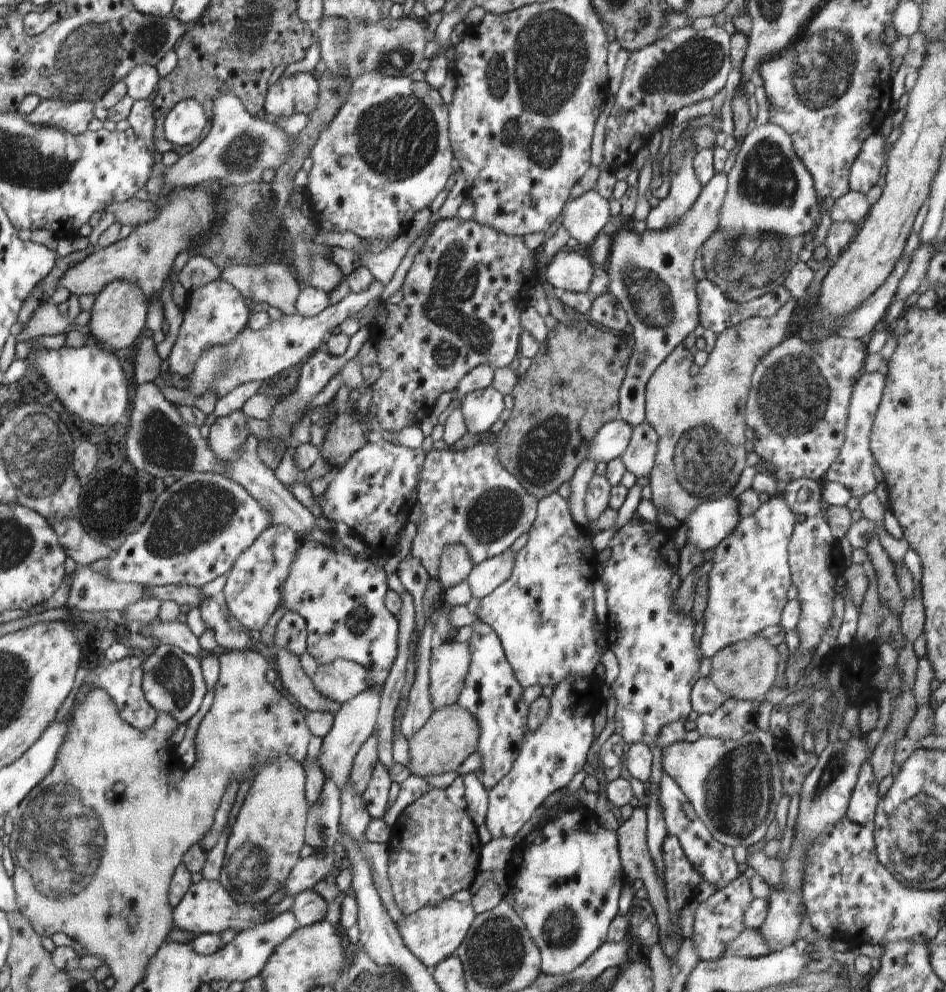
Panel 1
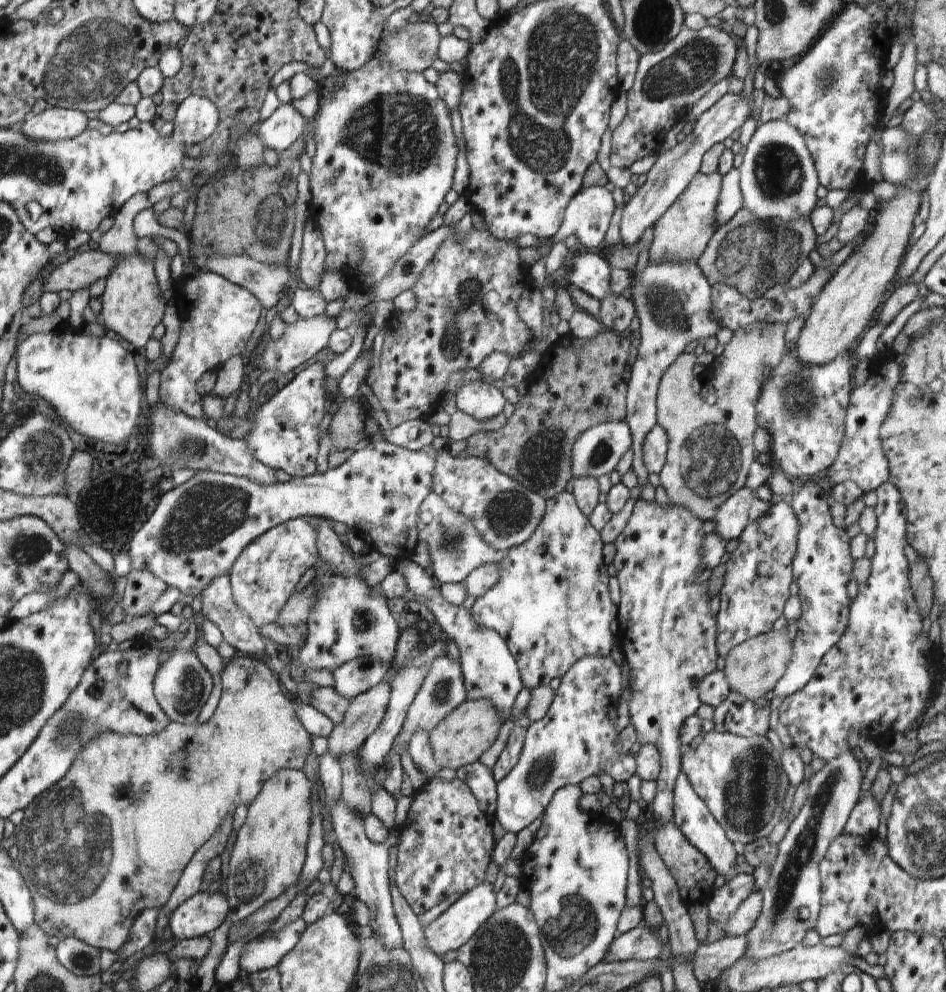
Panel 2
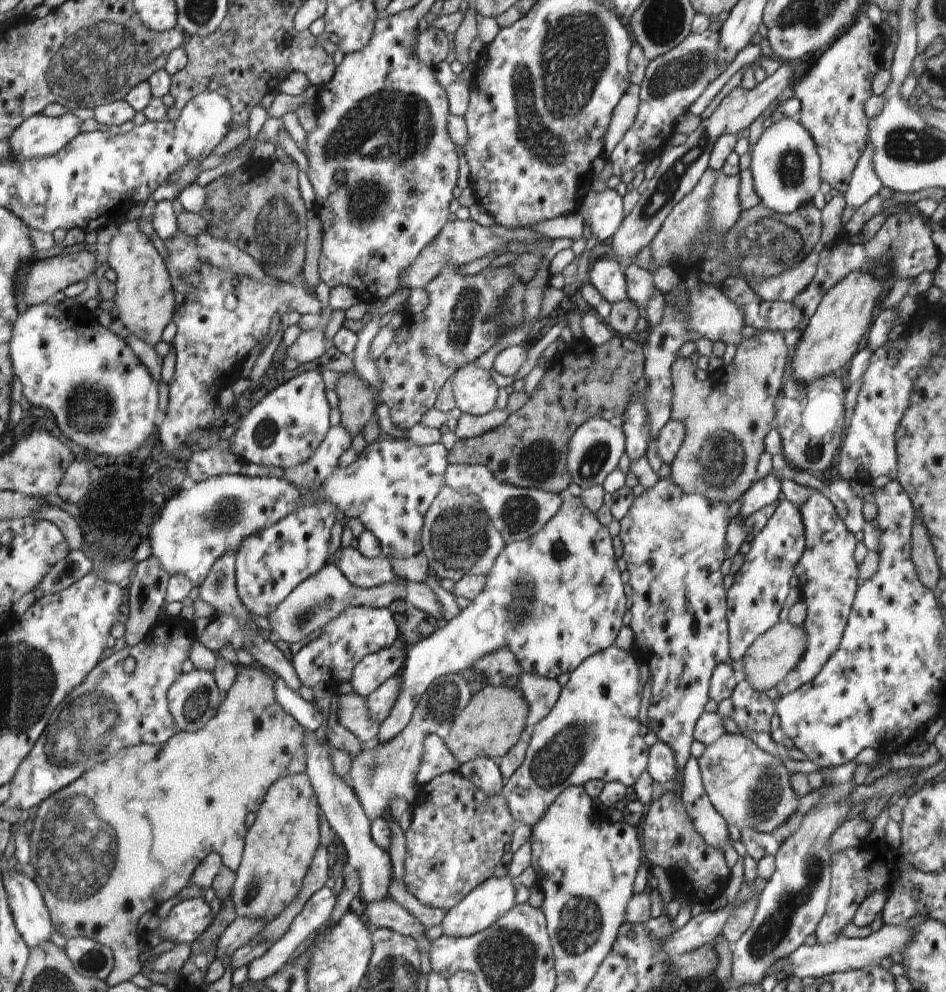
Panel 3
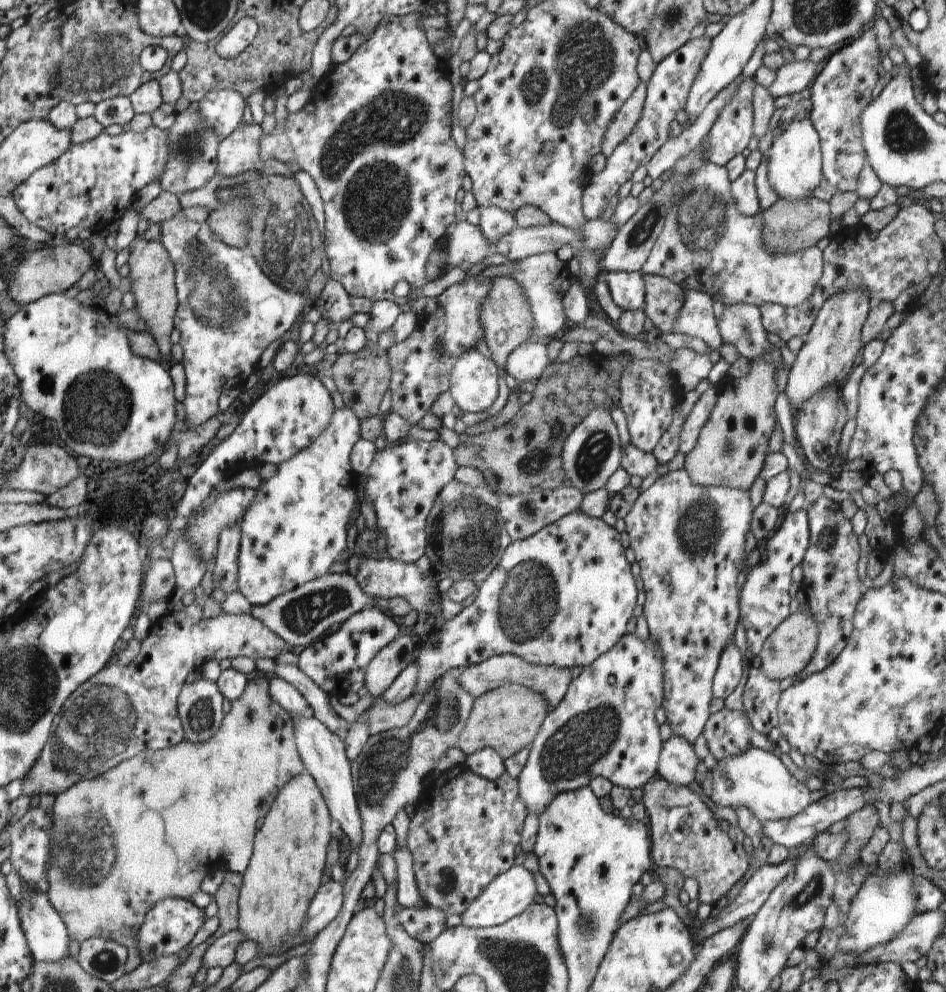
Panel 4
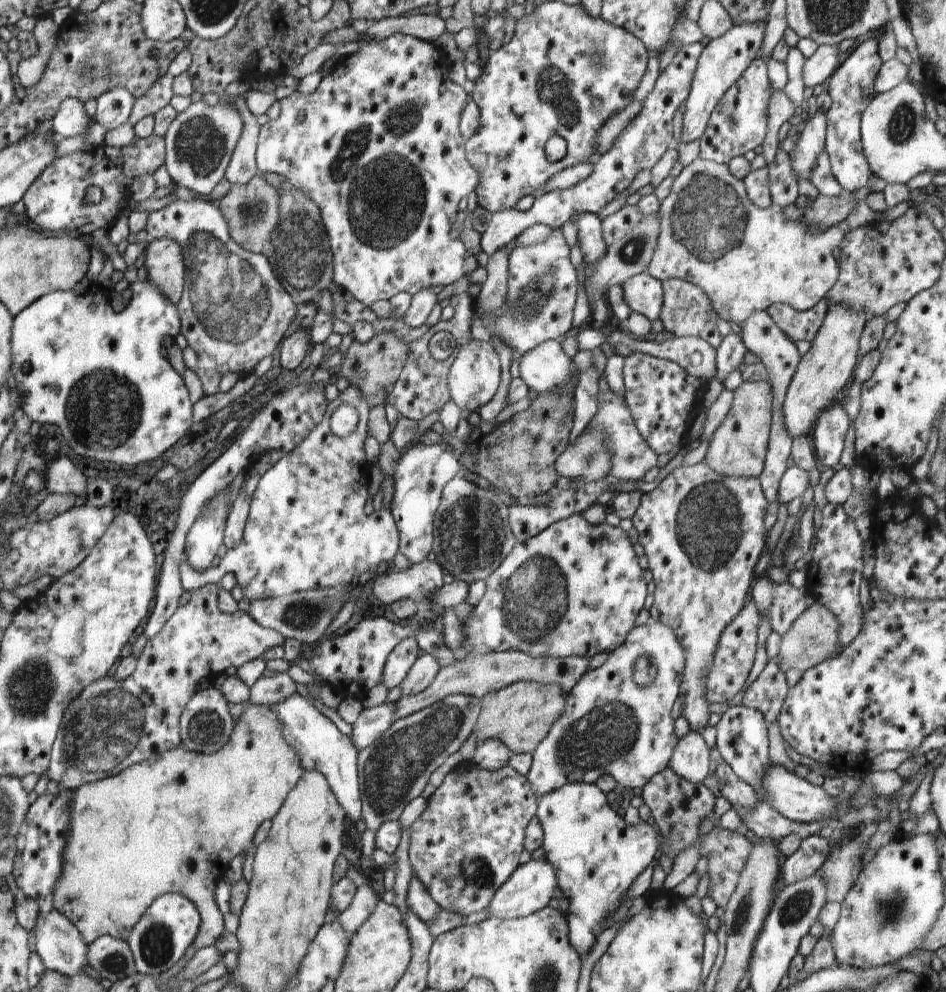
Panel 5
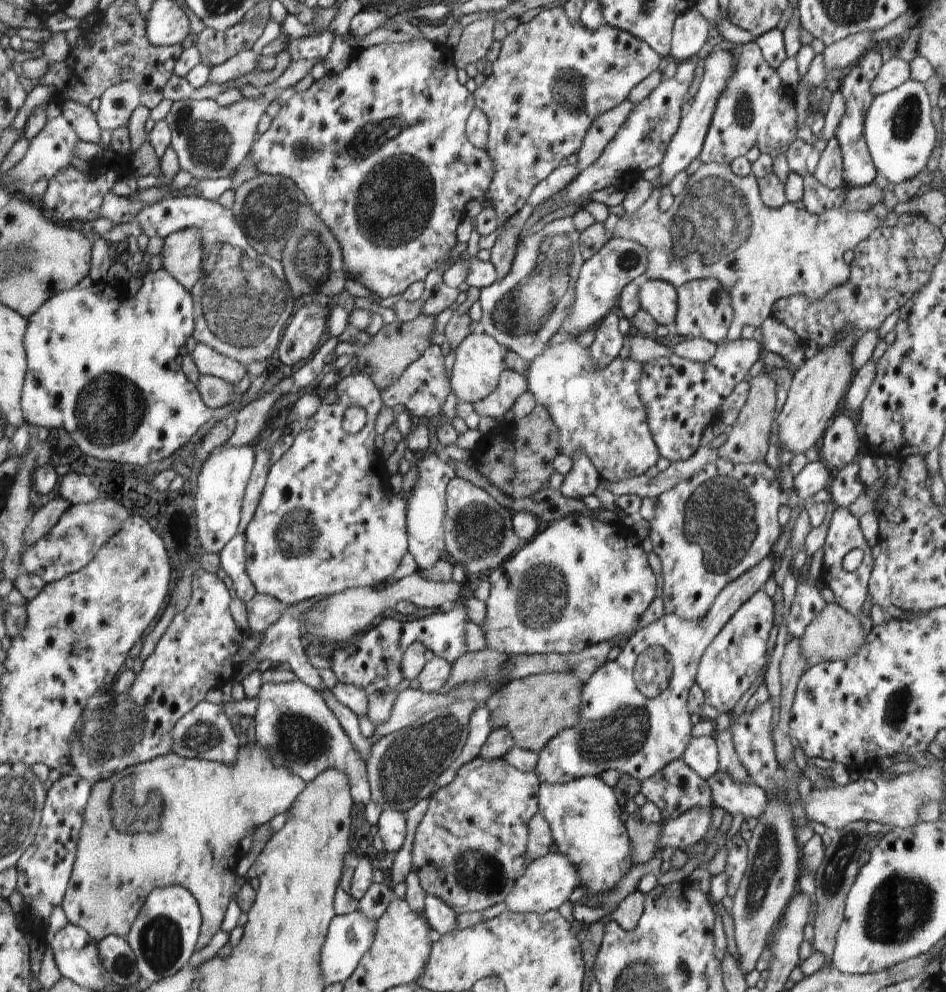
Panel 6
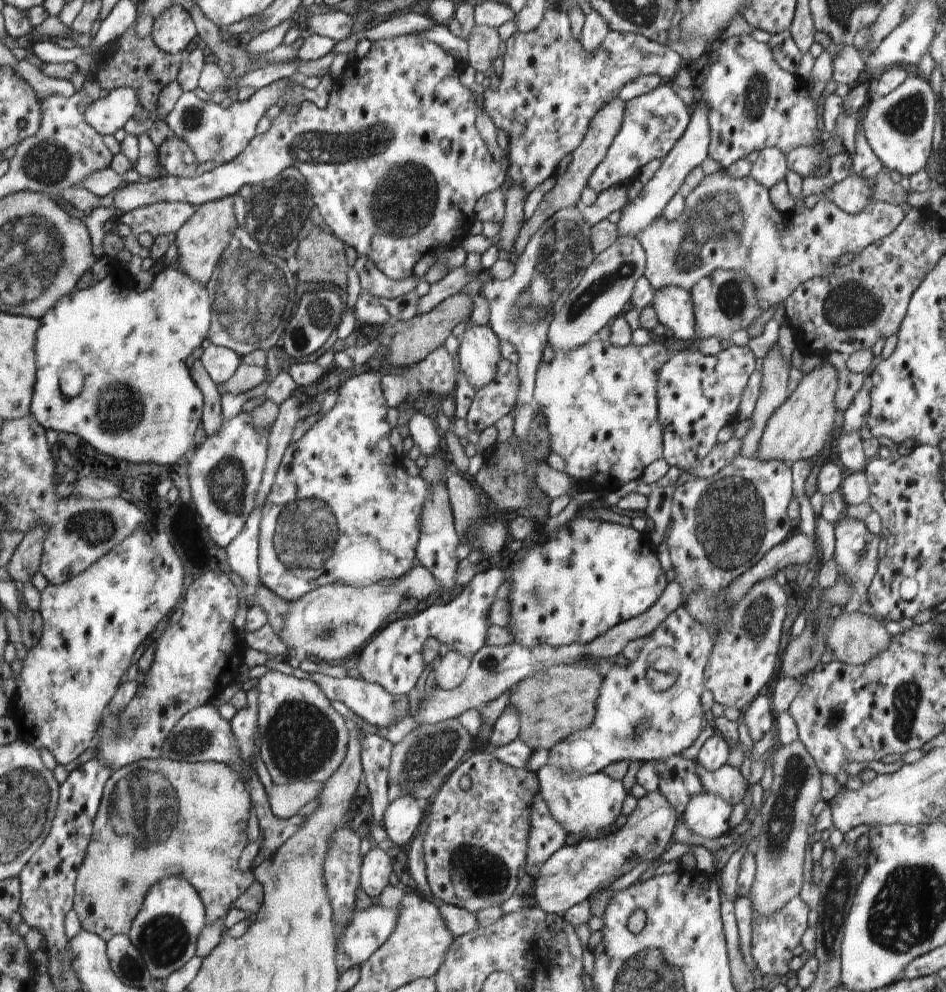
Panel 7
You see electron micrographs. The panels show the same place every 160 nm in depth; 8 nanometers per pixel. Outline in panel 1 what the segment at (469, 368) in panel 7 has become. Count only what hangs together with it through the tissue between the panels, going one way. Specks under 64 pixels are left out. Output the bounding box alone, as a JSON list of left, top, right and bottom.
[460,386,504,435]

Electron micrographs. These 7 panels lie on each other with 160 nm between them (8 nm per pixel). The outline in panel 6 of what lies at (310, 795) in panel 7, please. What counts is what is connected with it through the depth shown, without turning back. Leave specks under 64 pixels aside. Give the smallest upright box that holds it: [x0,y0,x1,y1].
[61,742,306,952]

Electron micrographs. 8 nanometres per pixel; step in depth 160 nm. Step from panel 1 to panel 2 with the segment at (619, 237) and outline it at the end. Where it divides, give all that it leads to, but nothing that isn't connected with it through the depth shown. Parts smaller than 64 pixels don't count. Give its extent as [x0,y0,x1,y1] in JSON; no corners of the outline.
[625,168,744,500]

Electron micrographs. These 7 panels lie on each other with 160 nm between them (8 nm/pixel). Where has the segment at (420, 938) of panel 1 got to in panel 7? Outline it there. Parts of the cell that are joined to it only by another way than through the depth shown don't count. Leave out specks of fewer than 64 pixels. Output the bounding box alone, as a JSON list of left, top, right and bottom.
[529,791,678,917]

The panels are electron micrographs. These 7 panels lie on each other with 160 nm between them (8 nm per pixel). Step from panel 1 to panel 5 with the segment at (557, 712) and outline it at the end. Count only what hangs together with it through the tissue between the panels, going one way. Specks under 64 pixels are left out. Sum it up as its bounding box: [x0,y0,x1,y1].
[525,621,685,798]

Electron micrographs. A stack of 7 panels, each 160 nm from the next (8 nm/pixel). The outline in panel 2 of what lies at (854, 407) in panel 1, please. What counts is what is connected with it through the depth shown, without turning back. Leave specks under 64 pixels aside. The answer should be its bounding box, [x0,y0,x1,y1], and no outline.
[828,348,902,493]

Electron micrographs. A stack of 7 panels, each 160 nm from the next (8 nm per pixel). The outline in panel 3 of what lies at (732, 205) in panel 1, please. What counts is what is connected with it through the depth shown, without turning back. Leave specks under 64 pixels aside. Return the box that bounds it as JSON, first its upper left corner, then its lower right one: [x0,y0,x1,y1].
[750,118,822,215]

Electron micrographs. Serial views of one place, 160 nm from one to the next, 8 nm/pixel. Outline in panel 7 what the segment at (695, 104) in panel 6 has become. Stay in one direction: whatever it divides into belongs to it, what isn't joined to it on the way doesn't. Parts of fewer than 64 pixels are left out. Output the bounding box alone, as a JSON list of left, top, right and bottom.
[617,101,709,237]

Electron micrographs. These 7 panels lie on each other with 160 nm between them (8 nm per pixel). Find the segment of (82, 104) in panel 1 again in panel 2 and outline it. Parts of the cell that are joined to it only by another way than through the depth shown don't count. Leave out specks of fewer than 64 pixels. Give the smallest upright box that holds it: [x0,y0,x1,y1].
[18,107,89,142]

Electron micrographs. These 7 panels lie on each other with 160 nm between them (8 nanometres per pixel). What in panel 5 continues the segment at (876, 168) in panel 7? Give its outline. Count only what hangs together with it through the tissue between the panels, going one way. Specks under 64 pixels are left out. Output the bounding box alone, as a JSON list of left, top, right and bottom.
[825,38,883,193]

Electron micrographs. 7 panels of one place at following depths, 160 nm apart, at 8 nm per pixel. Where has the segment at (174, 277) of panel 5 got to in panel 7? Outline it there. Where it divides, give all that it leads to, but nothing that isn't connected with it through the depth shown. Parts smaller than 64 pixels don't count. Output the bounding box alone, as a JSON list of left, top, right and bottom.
[176,197,237,286]

